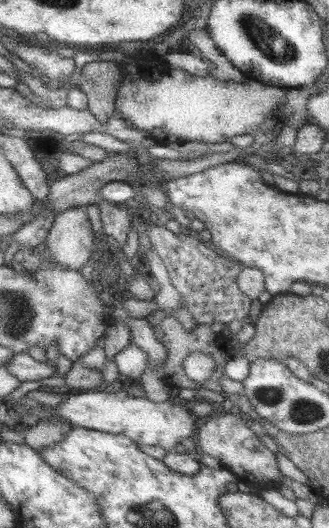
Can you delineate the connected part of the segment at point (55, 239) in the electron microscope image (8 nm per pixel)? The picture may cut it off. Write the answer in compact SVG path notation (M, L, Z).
M83 206L71 207L69 210L60 212L56 216L45 253L29 253L24 260L24 266L28 271L35 272L41 268L42 264L52 260L72 270L81 270L89 264L96 248L95 227L87 212L87 208Z

